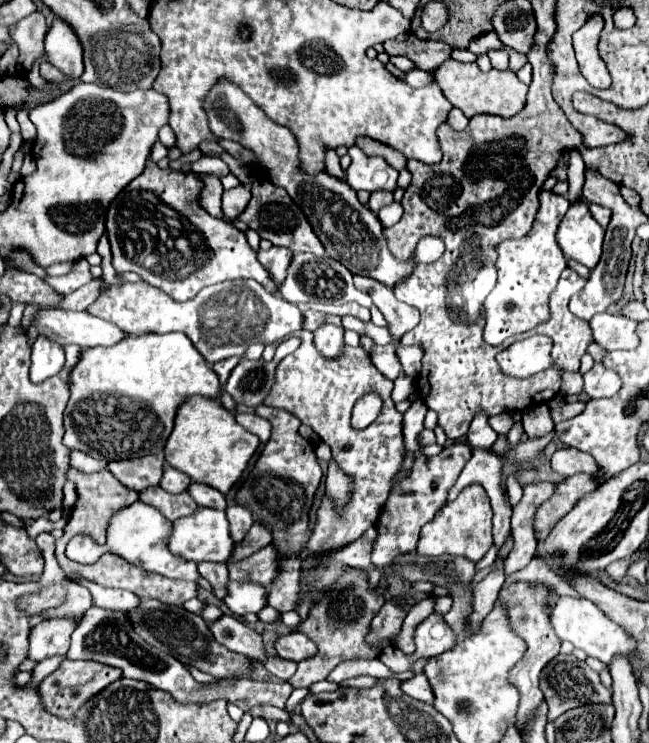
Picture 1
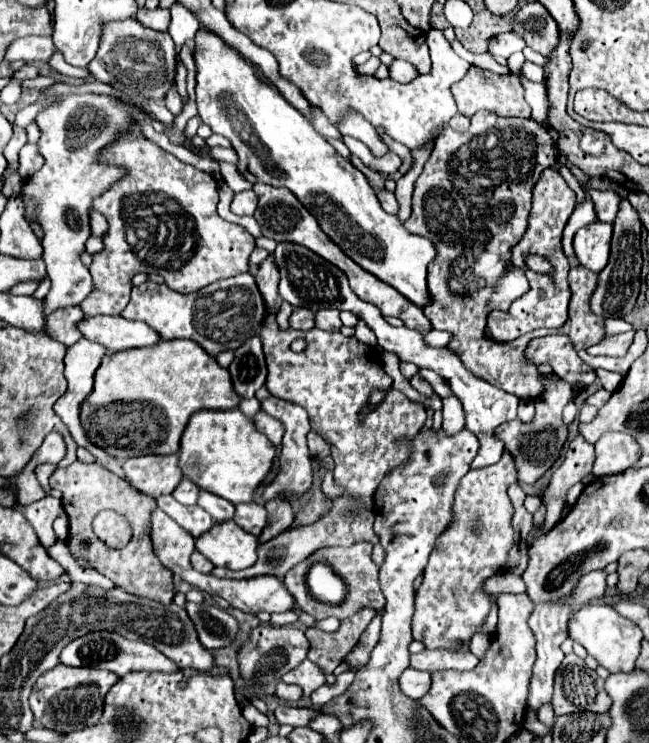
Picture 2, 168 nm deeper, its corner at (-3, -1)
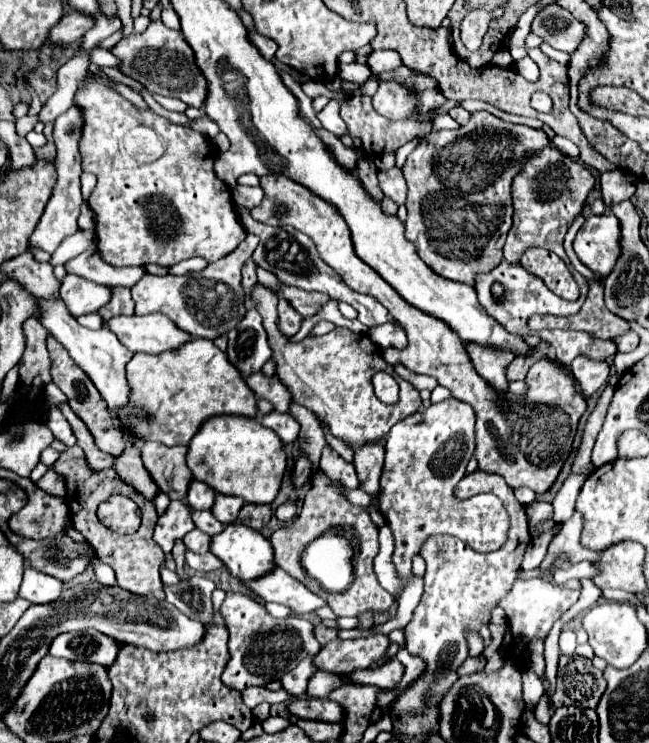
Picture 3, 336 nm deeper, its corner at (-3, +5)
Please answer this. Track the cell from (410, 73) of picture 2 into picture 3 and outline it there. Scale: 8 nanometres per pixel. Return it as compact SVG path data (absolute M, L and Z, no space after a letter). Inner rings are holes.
M373 51L367 59L367 65L371 67L373 73L383 73L383 71L395 71L399 69L403 63L401 63L401 57L397 51Z

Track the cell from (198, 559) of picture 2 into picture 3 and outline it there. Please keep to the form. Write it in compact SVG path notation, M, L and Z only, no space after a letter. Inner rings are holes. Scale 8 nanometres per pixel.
M193 529L191 533L187 533L187 537L183 537L183 543L189 551L193 553L207 553L209 551L209 541L211 537L199 529Z

